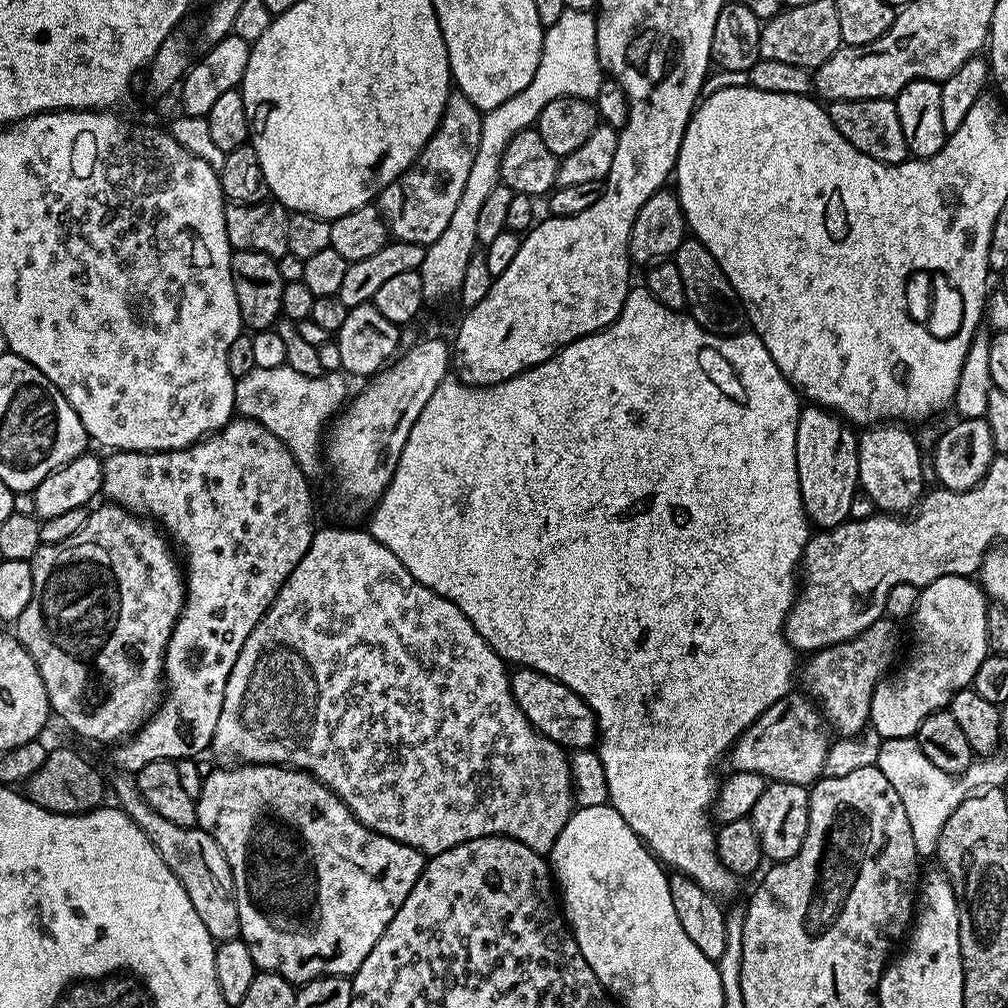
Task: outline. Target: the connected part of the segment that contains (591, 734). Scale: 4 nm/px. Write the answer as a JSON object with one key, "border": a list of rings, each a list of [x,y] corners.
{"border":[[[517,667],[511,673],[510,679],[512,697],[518,710],[526,714],[526,718],[543,736],[565,750],[591,749],[597,743],[596,715],[581,696],[574,694],[574,690],[533,668]]]}

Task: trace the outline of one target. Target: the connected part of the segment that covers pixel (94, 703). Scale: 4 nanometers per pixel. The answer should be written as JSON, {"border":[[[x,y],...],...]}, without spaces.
{"border":[[[104,502],[101,508],[93,507],[86,518],[86,526],[74,534],[74,538],[66,538],[66,542],[41,544],[34,554],[32,573],[34,574],[34,594],[27,604],[26,610],[14,621],[14,635],[20,645],[34,658],[38,670],[42,674],[42,682],[46,686],[48,702],[53,713],[56,712],[77,732],[88,740],[101,740],[111,745],[123,741],[137,732],[145,720],[156,711],[162,699],[162,673],[164,670],[164,651],[168,645],[170,634],[176,625],[176,619],[184,608],[186,576],[181,565],[172,561],[173,549],[166,539],[165,533],[151,519],[141,518],[134,512],[128,512],[119,504]]]}

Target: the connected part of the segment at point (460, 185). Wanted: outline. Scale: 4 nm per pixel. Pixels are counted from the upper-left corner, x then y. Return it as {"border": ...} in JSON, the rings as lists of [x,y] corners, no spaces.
{"border":[[[459,90],[453,91],[449,95],[446,102],[446,110],[442,114],[442,118],[438,122],[438,126],[434,130],[434,134],[430,138],[430,142],[426,142],[426,146],[418,154],[418,158],[398,177],[394,182],[390,182],[390,186],[386,186],[381,190],[378,197],[378,207],[384,213],[384,221],[388,224],[388,231],[392,240],[401,240],[402,242],[414,242],[415,244],[423,244],[425,246],[438,242],[442,230],[446,230],[446,225],[450,222],[450,217],[454,215],[454,210],[458,207],[458,198],[462,198],[462,190],[466,187],[466,177],[470,175],[470,166],[474,166],[474,154],[478,154],[478,138],[482,136],[481,111],[474,106],[474,102],[470,102],[470,98],[466,98]]]}

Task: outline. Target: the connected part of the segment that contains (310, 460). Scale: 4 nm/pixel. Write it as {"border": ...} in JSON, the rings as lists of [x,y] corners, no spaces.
{"border":[[[289,364],[274,366],[274,370],[256,367],[245,377],[237,379],[235,411],[243,419],[266,426],[266,430],[270,430],[274,438],[278,438],[292,451],[292,456],[305,476],[315,478],[320,471],[325,471],[322,437],[325,435],[326,425],[345,407],[349,399],[348,383],[349,377],[343,371],[329,372],[323,376],[307,376],[298,374],[298,370],[294,370]]]}

